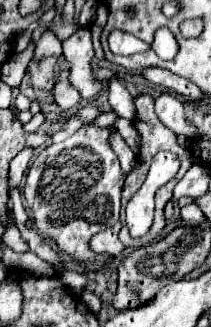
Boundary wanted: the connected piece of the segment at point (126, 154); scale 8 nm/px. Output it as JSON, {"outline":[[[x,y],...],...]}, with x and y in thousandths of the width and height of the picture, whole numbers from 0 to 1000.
{"outline":[[[531,404],[512,434],[521,434],[531,459],[550,465],[550,477],[559,477],[559,489],[569,489],[578,520],[607,532],[607,520],[626,520],[626,483],[635,483],[626,453],[616,453],[616,446],[588,434],[588,422],[578,422],[559,404]]]}

